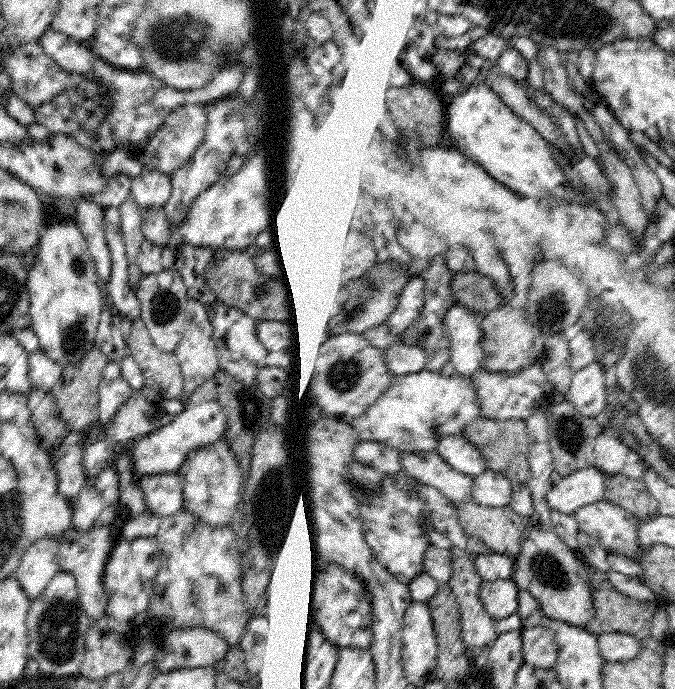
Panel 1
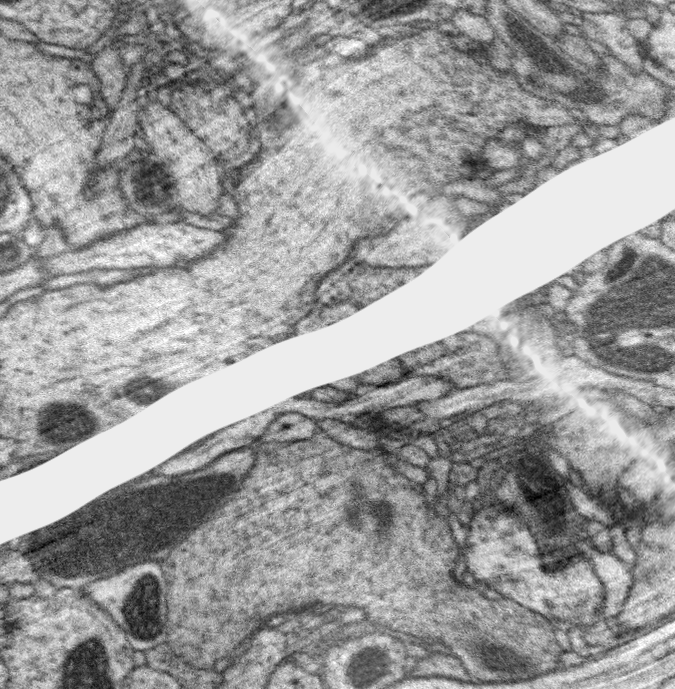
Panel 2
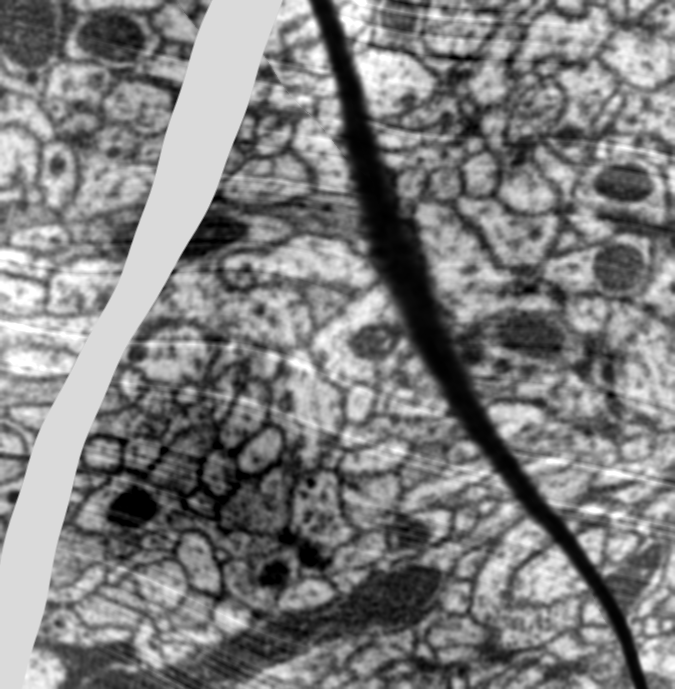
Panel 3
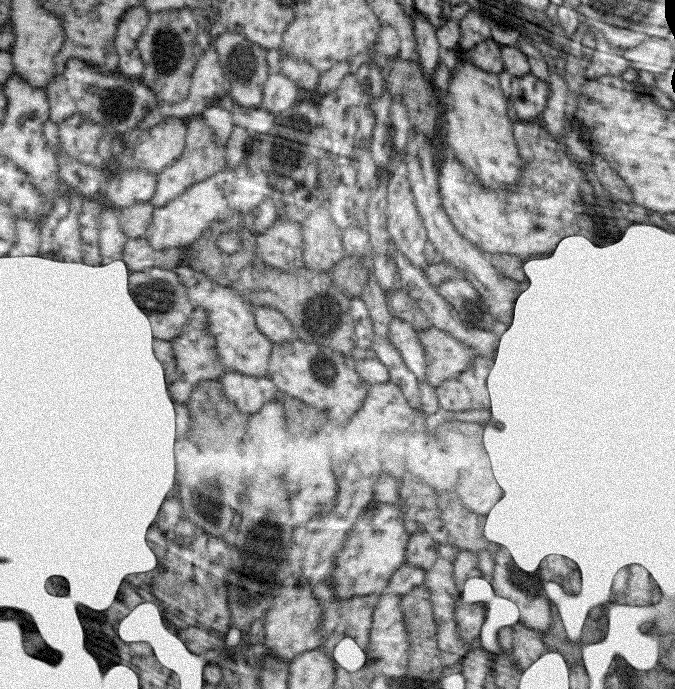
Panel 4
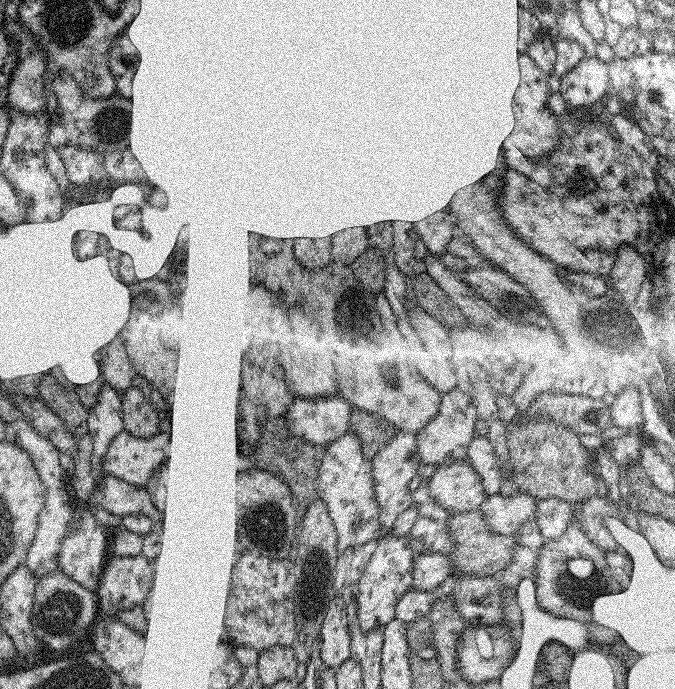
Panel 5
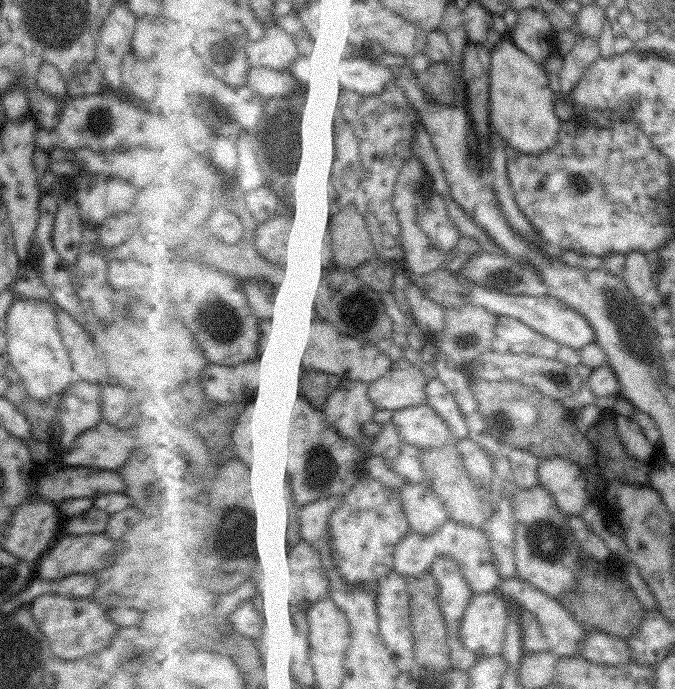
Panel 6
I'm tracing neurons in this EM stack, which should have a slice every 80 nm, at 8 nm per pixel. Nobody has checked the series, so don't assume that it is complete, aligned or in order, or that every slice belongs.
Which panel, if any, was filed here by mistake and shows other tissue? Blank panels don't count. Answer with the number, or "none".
2

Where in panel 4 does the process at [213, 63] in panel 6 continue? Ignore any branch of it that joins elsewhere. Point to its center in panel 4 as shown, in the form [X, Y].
[244, 63]

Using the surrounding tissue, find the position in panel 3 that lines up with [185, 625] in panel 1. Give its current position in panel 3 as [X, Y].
[85, 162]

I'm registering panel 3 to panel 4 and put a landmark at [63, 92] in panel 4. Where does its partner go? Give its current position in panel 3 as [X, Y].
[581, 85]

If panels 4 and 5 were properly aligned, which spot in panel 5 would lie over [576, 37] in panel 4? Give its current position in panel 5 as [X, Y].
[625, 17]

